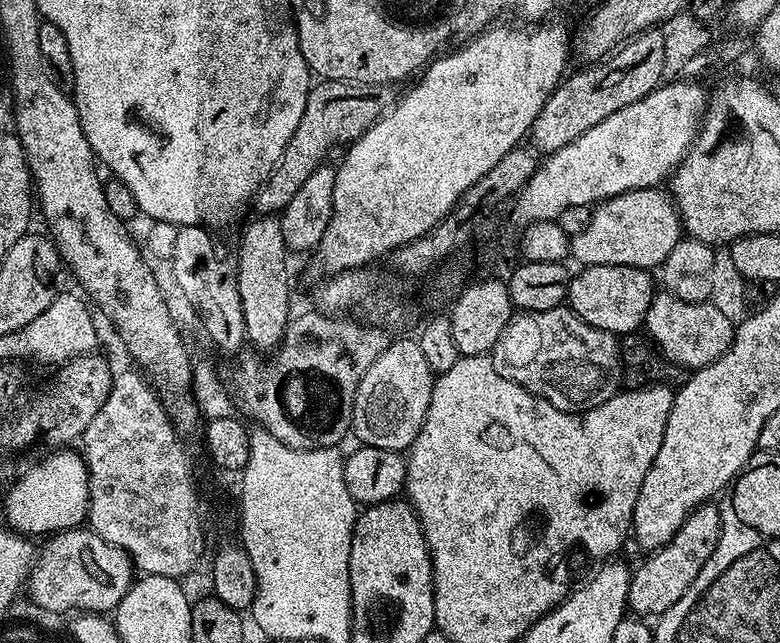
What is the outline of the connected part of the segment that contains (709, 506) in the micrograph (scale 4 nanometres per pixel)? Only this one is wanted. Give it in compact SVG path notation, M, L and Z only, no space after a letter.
M715 503L699 504L682 522L678 534L670 538L661 548L649 551L648 556L632 572L632 581L628 591L628 608L640 618L659 618L686 590L690 582L698 578L698 570L706 566L706 558L714 554L720 537L720 509Z

